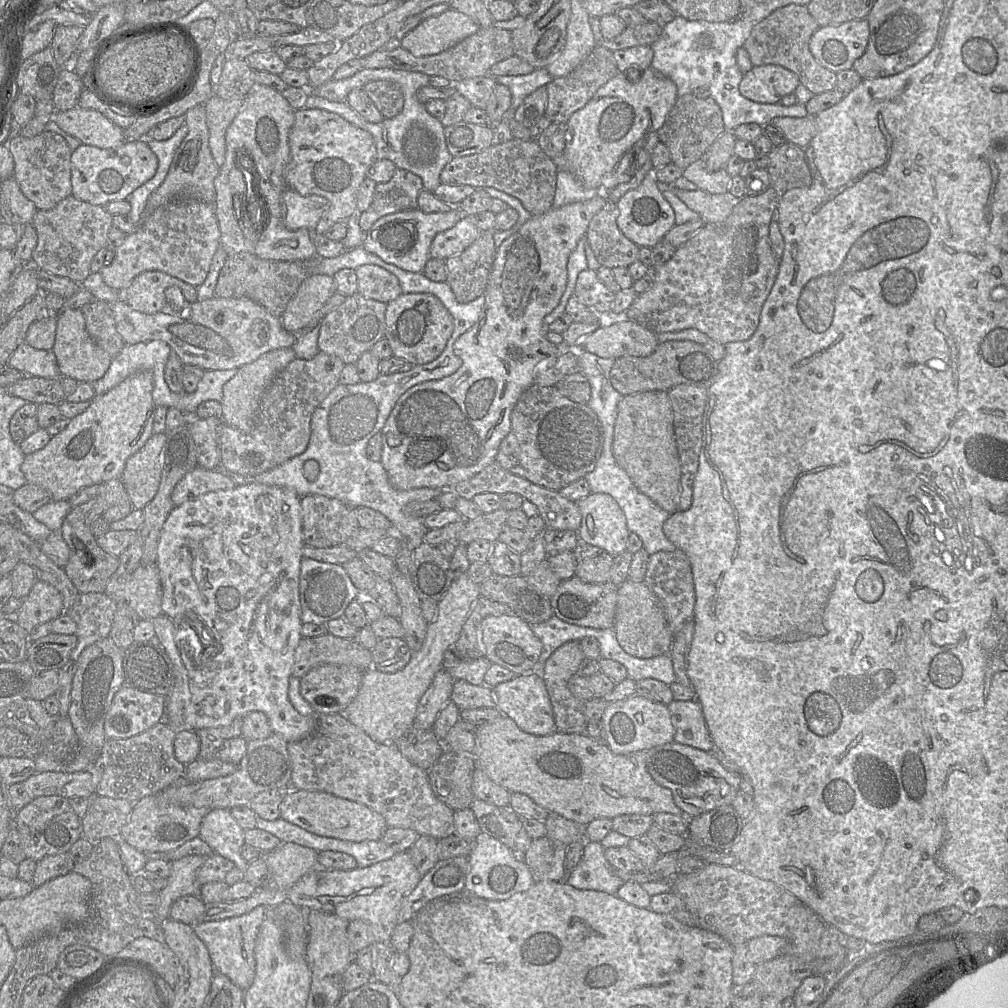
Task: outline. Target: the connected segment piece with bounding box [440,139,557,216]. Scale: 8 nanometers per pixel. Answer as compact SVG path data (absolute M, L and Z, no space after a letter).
M511 139L473 155L453 157L440 174L442 184L491 187L517 198L531 214L541 215L553 206L557 168L537 144L536 139Z

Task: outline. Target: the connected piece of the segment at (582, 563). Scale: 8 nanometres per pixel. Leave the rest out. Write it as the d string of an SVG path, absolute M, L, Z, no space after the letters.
M579 542L573 551L576 560L575 576L589 583L606 583L614 557L604 549Z

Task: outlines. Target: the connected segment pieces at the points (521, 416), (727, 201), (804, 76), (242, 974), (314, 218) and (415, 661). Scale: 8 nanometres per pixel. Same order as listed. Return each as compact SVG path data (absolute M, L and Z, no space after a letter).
M533 383L512 410L510 431L501 442L495 461L509 473L559 491L593 471L603 447L602 424L588 404L570 400L556 386Z
M674 187L672 191L689 209L699 214L704 224L711 225L723 223L739 200L730 192L711 194L700 189L684 191Z
M789 4L758 22L743 47L754 67L772 64L787 68L796 74L800 84L817 95L837 87L836 73L821 66L810 52L809 42L818 28L818 23L809 13L807 6Z
M257 906L252 911L241 916L235 916L218 921L203 921L194 925L197 936L209 951L214 966L214 972L226 975L242 990L246 991L252 985L256 973L255 945L261 924L267 916L270 907Z
M286 189L282 195L284 203L284 224L289 230L315 229L322 214L328 210L329 201L320 195L301 195Z
M467 573L454 579L447 593L438 602L437 617L428 624L421 649L413 652L407 665L395 673L384 673L375 668L366 670L357 696L344 710L344 717L372 740L395 744L413 726L419 700L431 685L435 674L443 668L445 651L458 640L462 627L480 596L480 584L474 583Z

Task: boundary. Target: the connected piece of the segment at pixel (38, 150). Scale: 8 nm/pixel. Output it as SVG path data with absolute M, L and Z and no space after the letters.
M44 131L34 137L16 136L9 140L8 148L13 156L14 178L22 193L37 209L49 210L72 193L71 155L66 140L55 132Z

